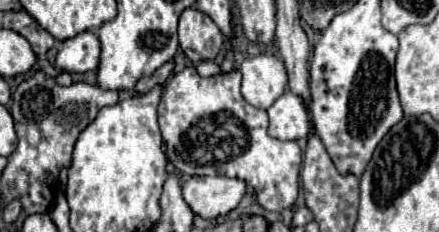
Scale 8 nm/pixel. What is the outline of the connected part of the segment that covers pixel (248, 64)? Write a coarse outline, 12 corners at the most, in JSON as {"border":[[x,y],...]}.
{"border":[[268,51],[244,59],[242,95],[268,109],[288,87],[284,61]]}

